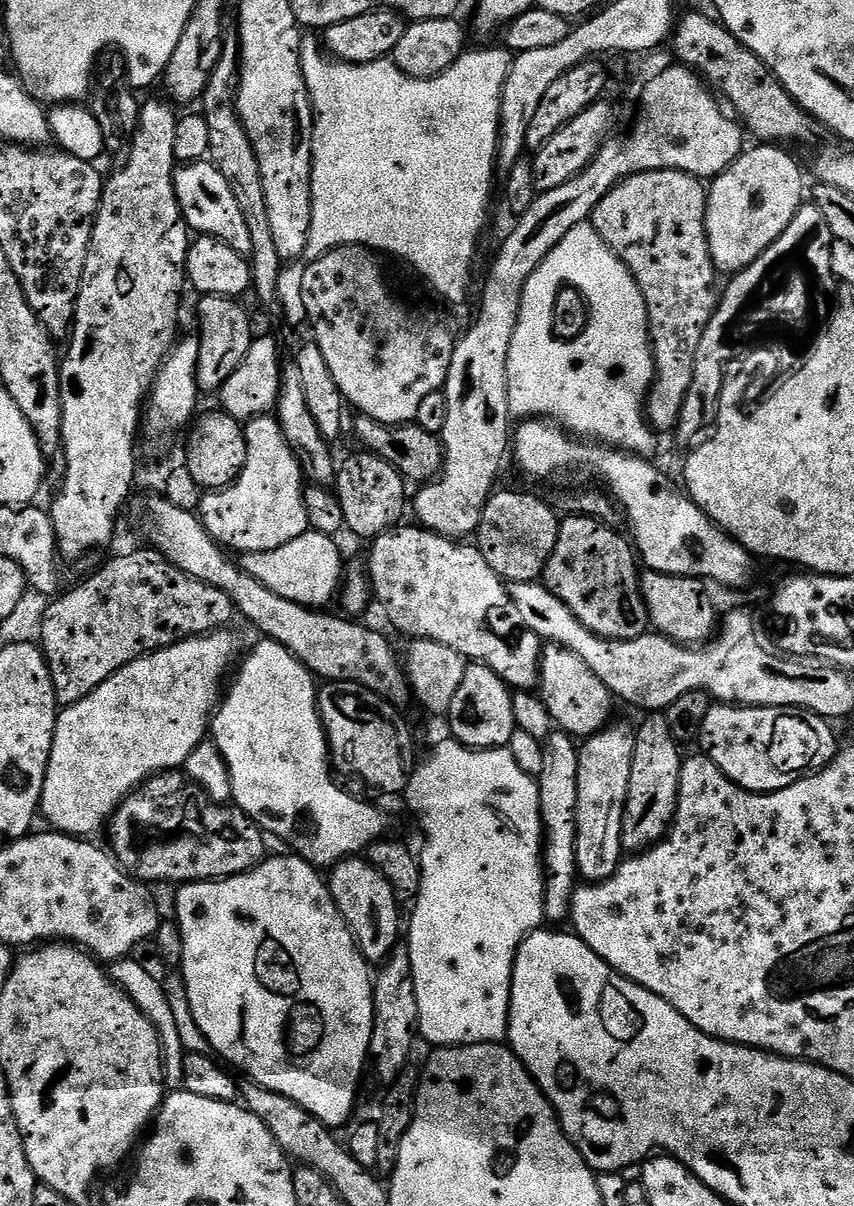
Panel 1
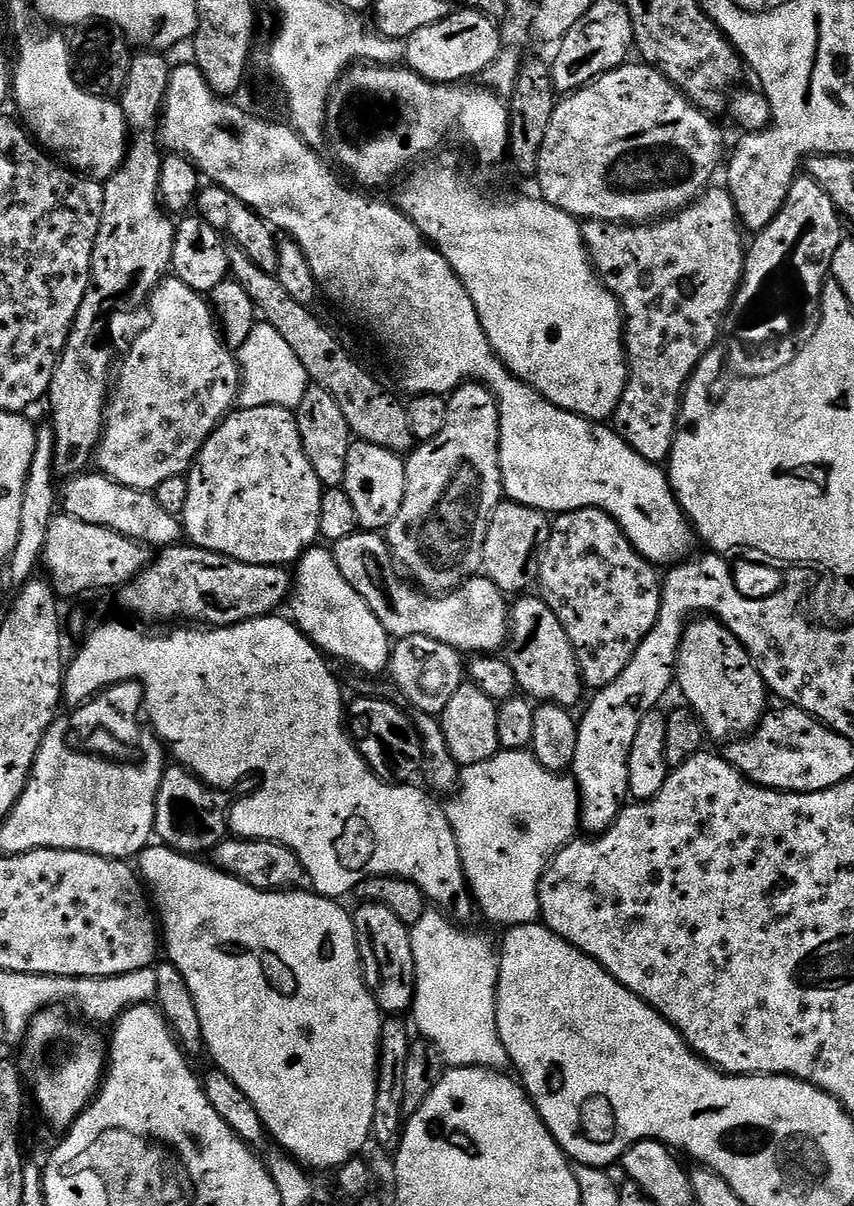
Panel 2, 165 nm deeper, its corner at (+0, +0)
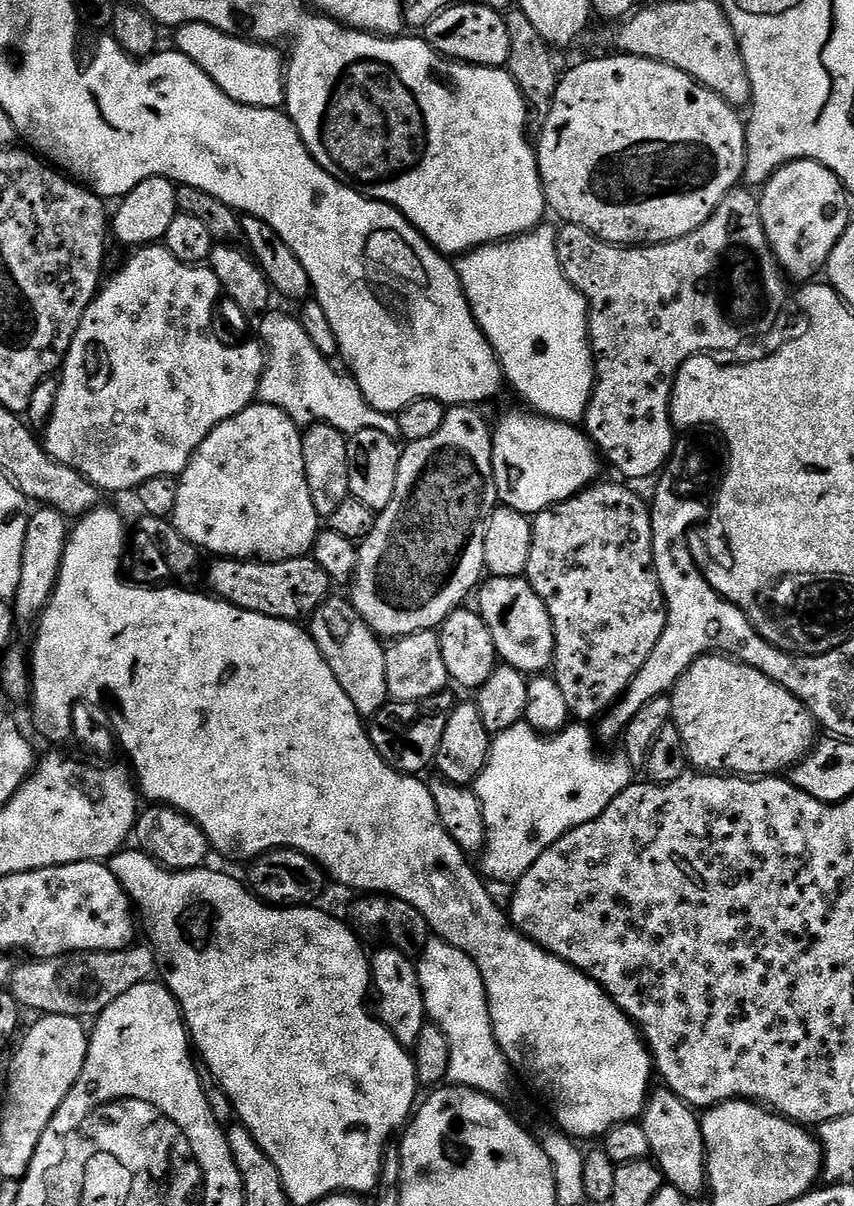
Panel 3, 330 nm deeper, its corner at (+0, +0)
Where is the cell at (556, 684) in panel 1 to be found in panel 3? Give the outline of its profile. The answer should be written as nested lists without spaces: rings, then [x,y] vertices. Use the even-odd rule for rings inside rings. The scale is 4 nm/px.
[[[492,576],[489,581],[488,588],[479,589],[478,611],[494,638],[497,657],[507,667],[525,674],[547,673],[556,658],[556,639],[550,614],[542,598],[538,598],[536,591],[528,585],[527,579],[518,576]]]

